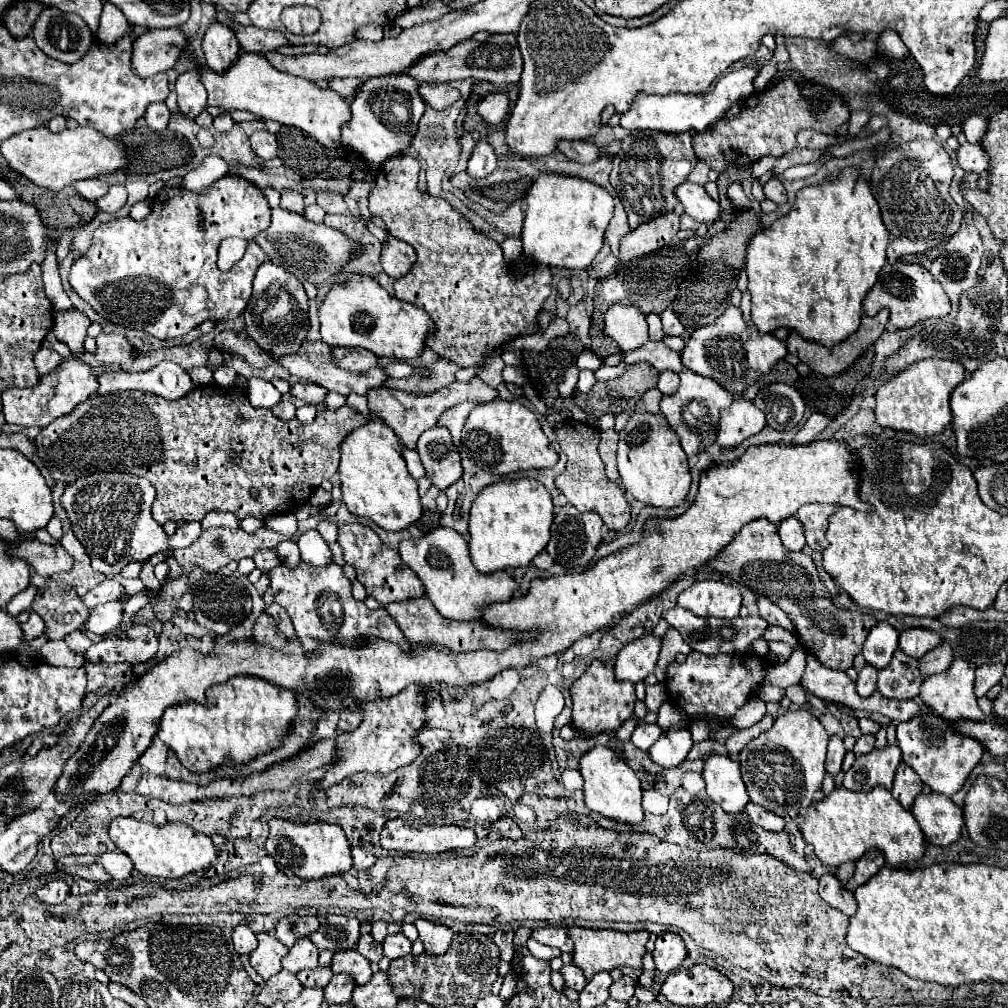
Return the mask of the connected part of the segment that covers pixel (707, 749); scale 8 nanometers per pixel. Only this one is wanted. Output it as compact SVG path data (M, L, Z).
M711 739L701 741L701 743L697 743L697 745L691 747L687 761L693 761L693 759L699 759L699 757L705 757L705 755L709 755L713 749L715 749L715 741L711 741Z

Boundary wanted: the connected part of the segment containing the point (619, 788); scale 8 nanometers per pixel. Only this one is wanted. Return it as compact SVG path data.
M595 747L581 757L581 775L585 779L585 805L589 811L599 813L603 817L615 819L627 825L639 825L643 819L641 809L641 783L637 775L627 767L621 757L617 757L607 747Z

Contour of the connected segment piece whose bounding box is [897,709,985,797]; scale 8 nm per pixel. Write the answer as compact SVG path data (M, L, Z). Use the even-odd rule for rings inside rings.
M925 709L925 717L915 717L907 723L897 725L897 745L903 753L903 761L911 769L915 769L921 781L929 785L931 791L943 793L947 797L951 797L961 789L973 767L979 763L981 755L985 753L981 743L949 729L949 723L937 717L929 709Z

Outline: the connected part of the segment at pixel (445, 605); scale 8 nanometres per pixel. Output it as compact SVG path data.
M437 527L421 539L407 539L399 545L399 555L407 567L423 581L425 595L447 619L475 621L483 615L483 607L509 601L519 589L517 581L507 571L479 573L469 557L467 541L449 527Z

